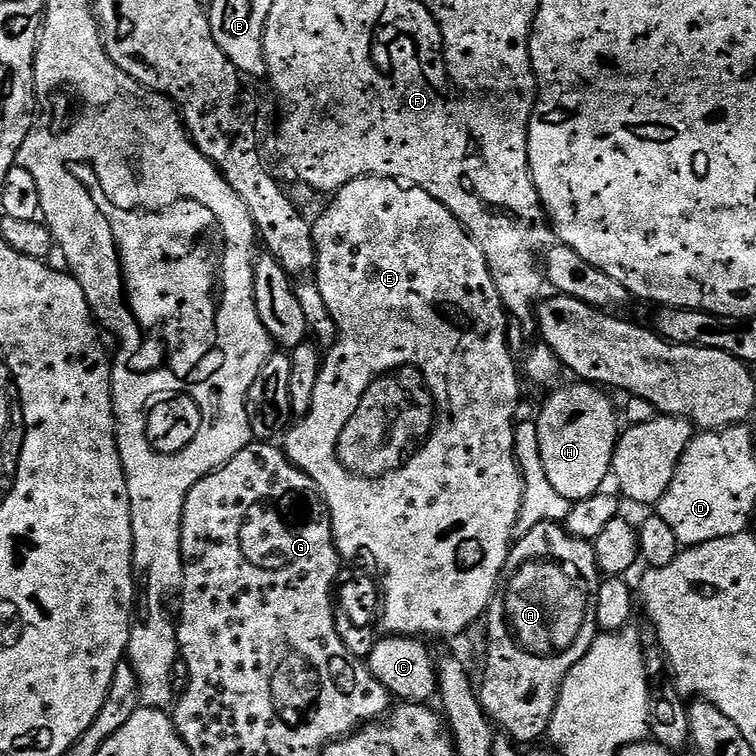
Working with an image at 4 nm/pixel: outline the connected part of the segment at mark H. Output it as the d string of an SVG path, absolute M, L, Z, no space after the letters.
M572 383L576 384L550 393L540 408L540 417L534 420L546 478L550 478L550 486L569 502L590 498L605 487L604 479L609 479L612 471L616 441L622 435L622 420L608 397L611 395L594 384Z

